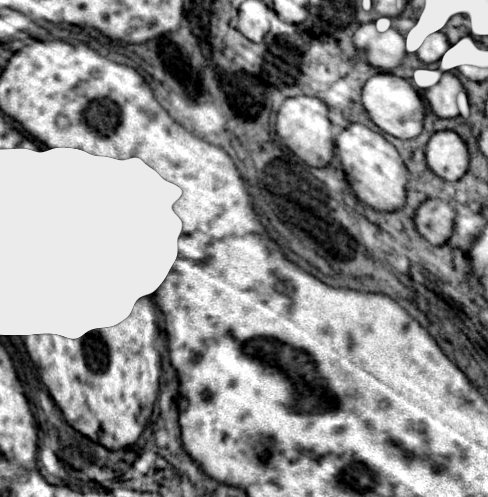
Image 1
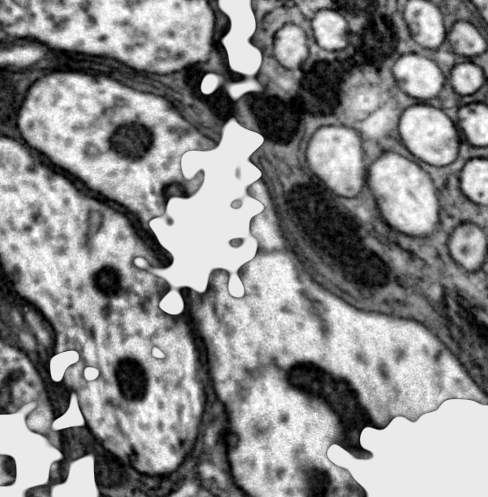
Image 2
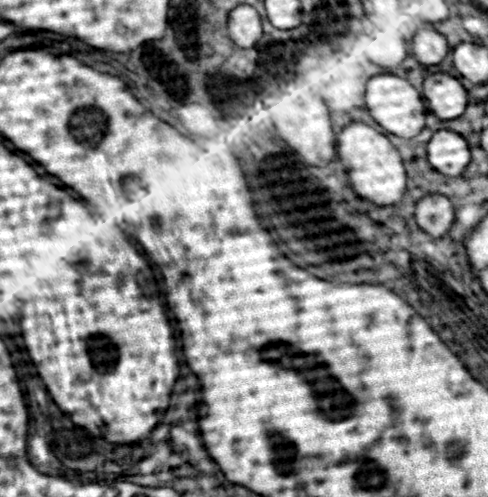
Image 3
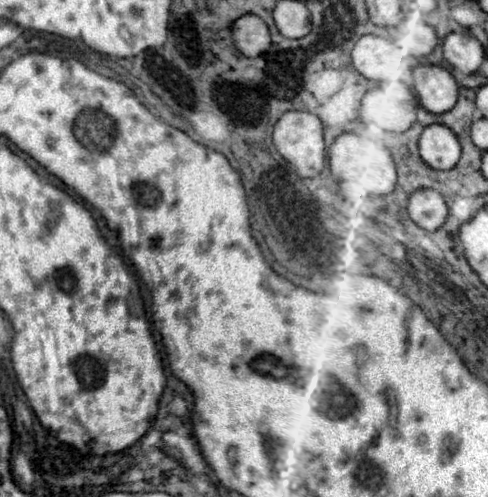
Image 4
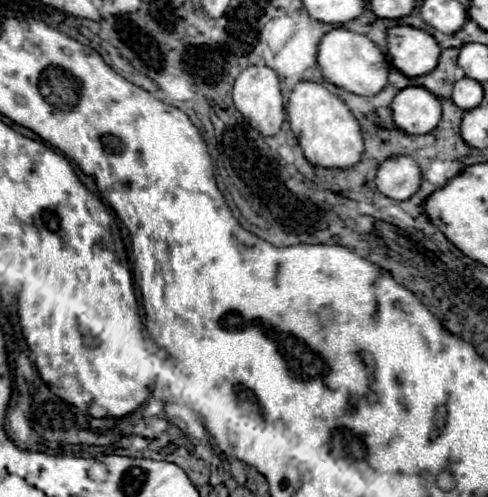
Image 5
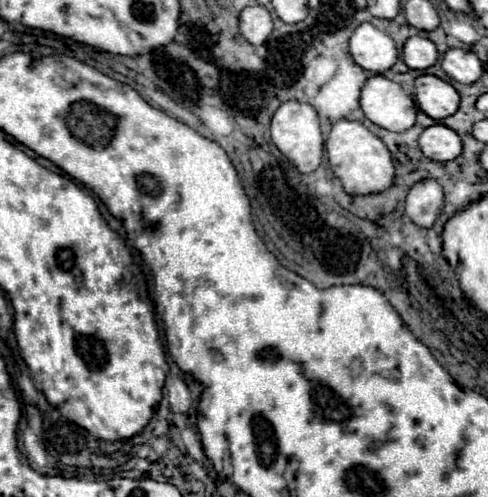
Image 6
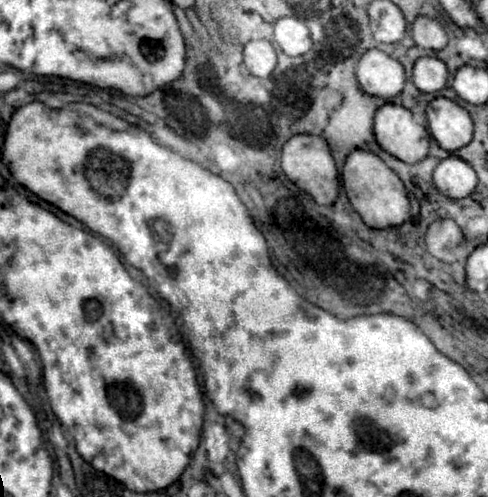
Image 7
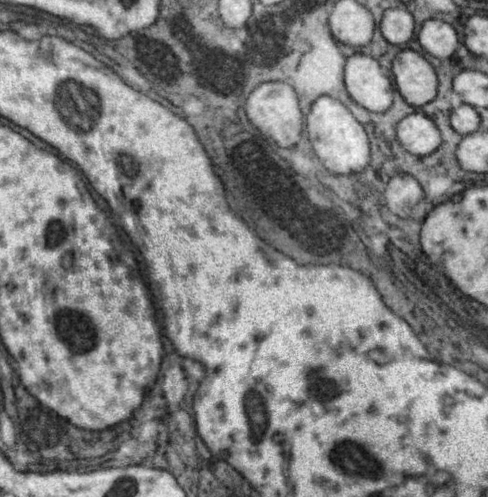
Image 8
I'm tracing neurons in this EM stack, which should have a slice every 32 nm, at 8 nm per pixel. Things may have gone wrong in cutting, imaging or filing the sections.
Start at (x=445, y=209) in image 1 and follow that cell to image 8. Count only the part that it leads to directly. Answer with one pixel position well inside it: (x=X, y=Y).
(x=404, y=193)

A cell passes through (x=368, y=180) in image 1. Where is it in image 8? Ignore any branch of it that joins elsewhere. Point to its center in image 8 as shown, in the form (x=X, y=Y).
(x=338, y=137)

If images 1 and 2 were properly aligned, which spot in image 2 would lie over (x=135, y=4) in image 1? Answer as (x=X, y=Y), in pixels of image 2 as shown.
(x=160, y=37)

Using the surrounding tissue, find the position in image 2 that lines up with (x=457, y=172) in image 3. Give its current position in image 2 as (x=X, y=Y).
(x=487, y=200)

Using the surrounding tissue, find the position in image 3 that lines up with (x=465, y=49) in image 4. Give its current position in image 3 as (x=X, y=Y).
(x=474, y=58)

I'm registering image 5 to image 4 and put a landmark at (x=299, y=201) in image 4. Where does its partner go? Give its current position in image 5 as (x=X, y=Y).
(x=263, y=158)

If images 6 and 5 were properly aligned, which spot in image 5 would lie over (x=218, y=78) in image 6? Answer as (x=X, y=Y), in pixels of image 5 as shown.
(x=182, y=50)

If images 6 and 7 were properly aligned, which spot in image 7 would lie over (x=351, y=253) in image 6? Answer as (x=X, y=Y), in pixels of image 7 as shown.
(x=375, y=284)

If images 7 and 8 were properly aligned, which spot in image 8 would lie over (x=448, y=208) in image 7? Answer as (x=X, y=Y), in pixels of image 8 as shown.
(x=412, y=166)

